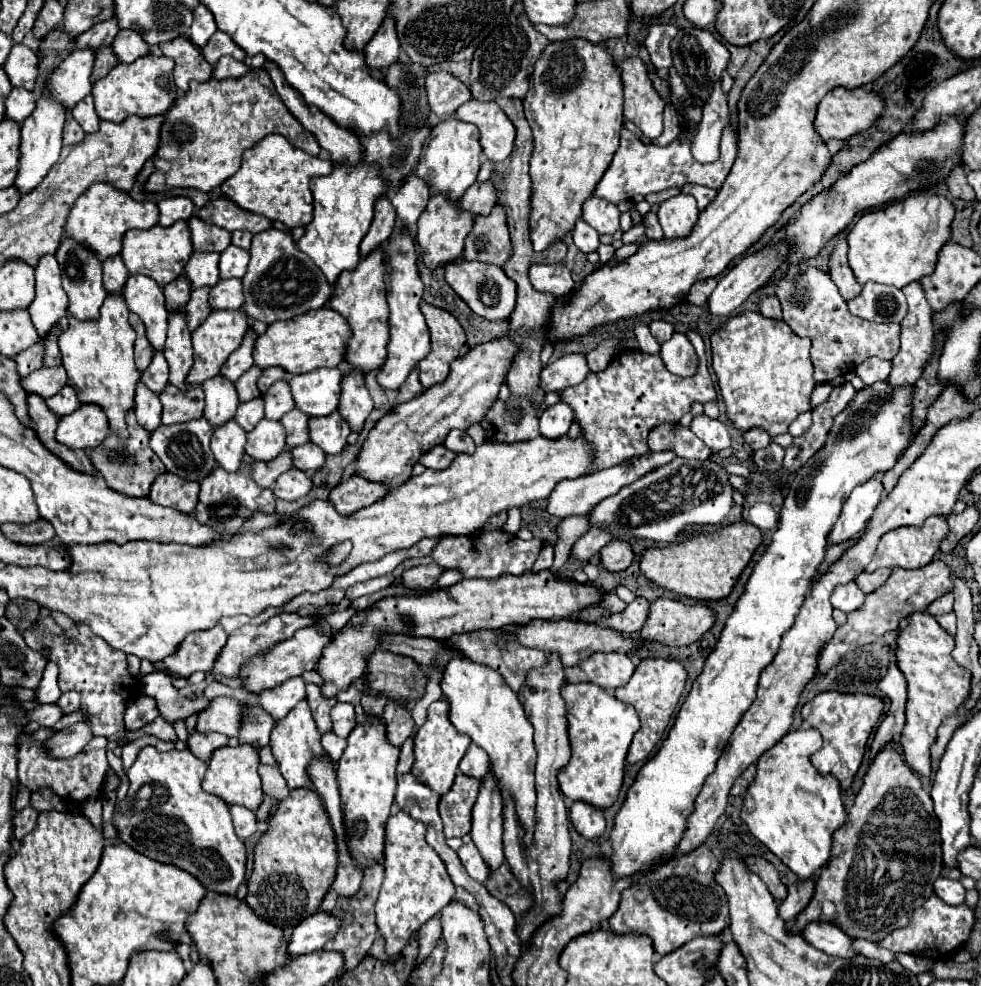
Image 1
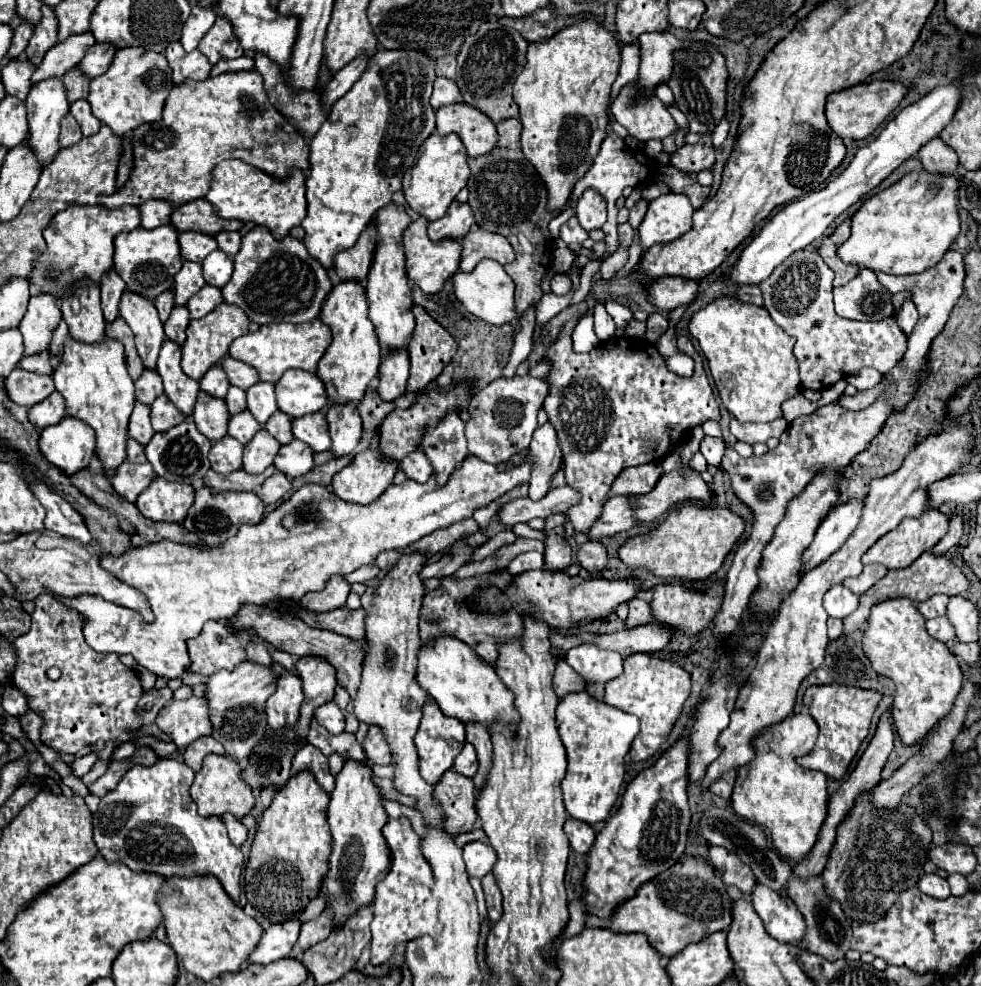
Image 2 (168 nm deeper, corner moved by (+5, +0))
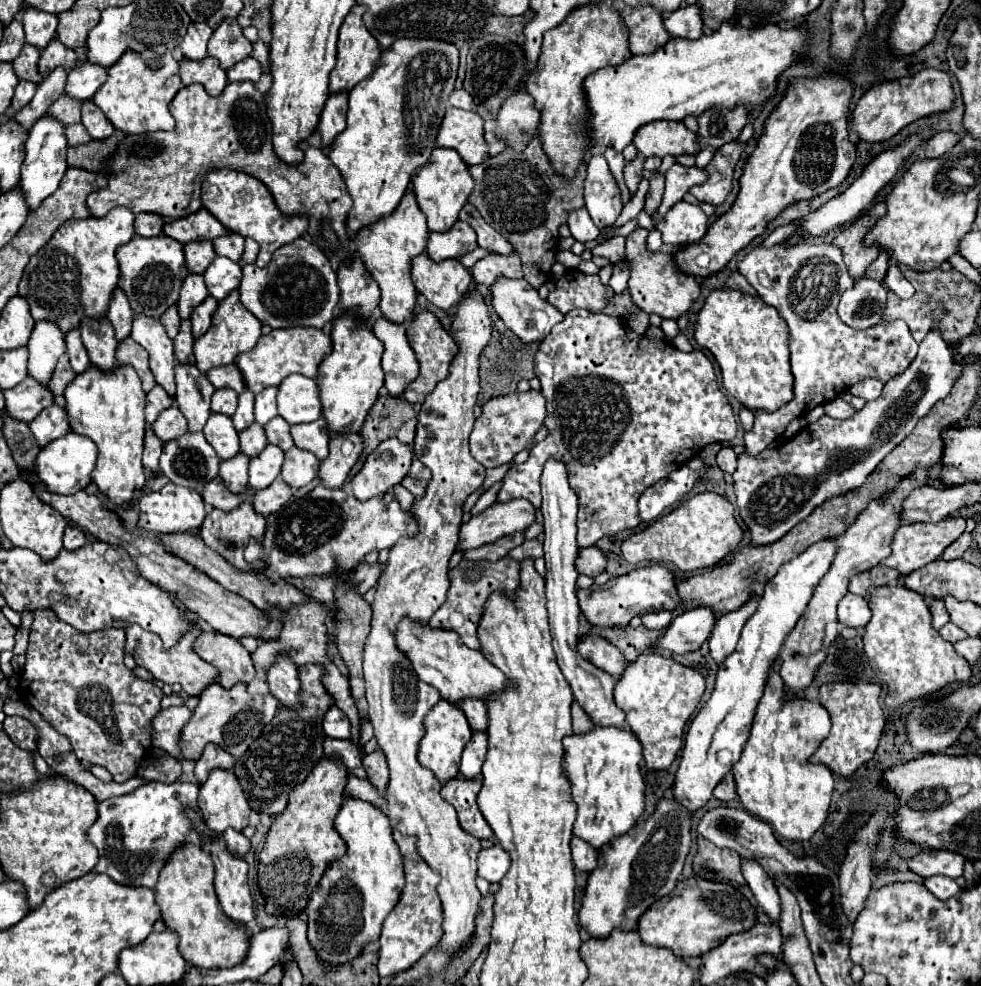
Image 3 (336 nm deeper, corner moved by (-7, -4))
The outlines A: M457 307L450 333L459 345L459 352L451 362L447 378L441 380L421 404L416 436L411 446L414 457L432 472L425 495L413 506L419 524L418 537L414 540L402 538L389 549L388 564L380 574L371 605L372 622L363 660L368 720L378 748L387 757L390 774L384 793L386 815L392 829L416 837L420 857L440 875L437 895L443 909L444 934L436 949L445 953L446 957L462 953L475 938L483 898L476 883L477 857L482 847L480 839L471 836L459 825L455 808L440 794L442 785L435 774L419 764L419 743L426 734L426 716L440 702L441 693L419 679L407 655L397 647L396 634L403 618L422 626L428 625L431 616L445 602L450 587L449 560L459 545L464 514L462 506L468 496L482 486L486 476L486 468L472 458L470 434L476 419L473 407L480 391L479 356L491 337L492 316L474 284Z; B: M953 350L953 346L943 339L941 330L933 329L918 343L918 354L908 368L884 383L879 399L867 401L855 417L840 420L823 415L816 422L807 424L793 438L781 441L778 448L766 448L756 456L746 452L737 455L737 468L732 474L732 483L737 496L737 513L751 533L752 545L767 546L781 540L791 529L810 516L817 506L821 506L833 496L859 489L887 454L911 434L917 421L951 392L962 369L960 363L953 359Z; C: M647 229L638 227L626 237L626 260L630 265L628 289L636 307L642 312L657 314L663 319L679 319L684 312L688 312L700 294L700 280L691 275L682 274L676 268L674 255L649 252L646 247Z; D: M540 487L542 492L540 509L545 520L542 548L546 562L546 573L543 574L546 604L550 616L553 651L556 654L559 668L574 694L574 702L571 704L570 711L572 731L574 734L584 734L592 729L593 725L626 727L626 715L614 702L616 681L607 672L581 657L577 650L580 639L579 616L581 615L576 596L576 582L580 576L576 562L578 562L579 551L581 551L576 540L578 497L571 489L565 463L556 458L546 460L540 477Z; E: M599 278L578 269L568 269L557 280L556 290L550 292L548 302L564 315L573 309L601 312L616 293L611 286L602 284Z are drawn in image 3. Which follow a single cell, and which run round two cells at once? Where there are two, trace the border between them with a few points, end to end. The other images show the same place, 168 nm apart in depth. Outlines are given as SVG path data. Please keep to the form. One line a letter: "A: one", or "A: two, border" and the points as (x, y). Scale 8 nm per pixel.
A: one
B: one
C: one
D: two, border (574, 700), (579, 703), (594, 724)
E: one

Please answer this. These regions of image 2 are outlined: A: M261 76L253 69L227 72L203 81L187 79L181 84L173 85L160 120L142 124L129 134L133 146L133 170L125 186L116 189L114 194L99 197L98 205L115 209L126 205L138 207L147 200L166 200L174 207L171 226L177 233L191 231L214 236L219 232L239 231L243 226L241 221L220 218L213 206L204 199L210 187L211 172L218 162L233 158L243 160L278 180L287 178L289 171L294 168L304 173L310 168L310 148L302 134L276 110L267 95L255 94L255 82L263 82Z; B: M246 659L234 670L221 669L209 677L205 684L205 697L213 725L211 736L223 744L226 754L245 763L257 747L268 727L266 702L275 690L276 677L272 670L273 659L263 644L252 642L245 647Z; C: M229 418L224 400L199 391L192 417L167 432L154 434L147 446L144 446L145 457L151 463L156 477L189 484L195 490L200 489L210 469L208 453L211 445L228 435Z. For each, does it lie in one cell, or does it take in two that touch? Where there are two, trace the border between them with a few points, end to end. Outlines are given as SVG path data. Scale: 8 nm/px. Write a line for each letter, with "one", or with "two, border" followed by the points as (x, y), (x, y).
A: two, border (203, 198), (200, 197), (174, 207)
B: two, border (245, 660), (259, 665), (271, 665)
C: two, border (191, 418), (196, 428), (212, 442)

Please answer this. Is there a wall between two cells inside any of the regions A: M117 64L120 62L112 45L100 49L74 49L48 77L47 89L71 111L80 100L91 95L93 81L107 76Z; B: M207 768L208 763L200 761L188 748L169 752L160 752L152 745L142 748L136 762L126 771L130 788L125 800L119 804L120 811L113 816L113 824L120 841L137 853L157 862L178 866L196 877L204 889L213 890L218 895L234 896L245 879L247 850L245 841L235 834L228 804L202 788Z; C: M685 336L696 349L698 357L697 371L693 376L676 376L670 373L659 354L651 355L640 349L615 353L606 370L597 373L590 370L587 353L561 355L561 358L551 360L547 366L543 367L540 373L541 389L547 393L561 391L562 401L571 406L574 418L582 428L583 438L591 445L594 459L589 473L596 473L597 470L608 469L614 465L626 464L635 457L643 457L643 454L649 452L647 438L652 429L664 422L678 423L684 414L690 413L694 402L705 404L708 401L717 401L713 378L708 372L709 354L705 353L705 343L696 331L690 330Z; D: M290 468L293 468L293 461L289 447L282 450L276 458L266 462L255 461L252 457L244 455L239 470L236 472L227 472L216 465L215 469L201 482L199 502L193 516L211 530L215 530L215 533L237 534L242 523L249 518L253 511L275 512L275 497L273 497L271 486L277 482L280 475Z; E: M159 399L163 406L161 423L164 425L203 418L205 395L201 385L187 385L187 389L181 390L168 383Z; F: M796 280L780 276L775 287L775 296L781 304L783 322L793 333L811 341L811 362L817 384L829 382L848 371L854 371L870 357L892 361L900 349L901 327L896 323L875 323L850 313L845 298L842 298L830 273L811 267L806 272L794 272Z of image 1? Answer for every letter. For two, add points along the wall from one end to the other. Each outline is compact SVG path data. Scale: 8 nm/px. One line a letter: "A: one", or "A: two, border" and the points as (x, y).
A: two, border (96, 49), (90, 77), (92, 81)
B: one
C: two, border (590, 370), (582, 381), (565, 387), (561, 391)
D: two, border (254, 460), (250, 464), (249, 475), (262, 488), (270, 489)
E: one
F: one

